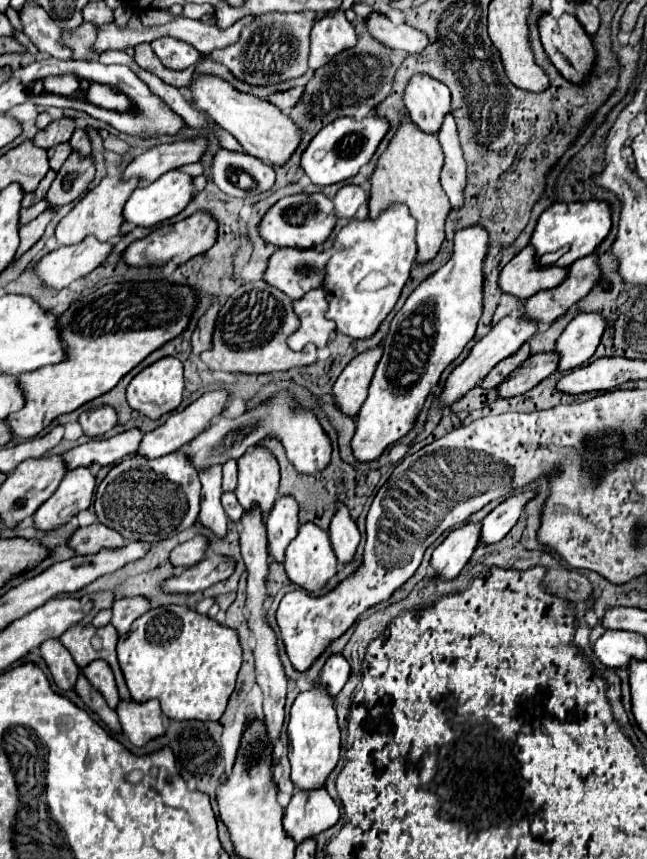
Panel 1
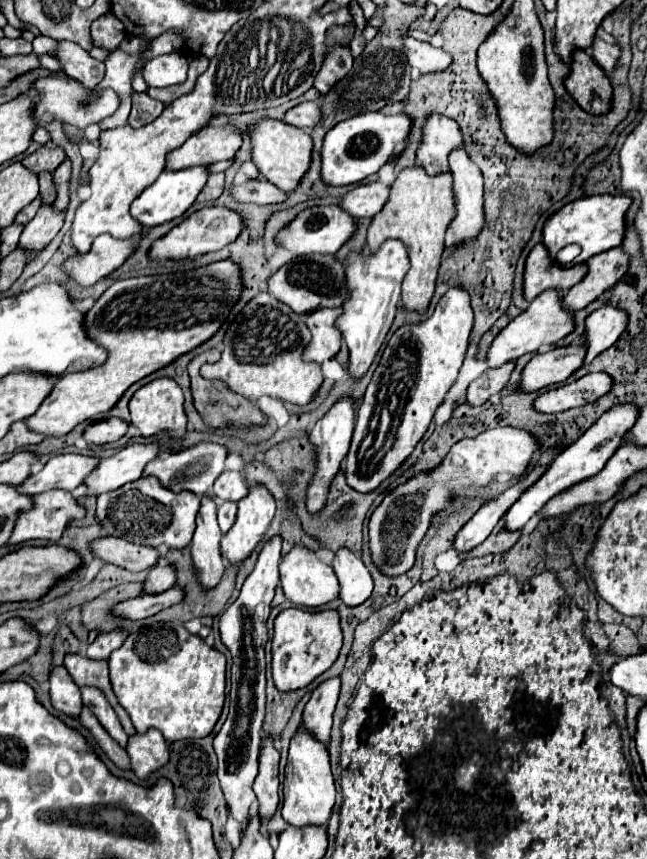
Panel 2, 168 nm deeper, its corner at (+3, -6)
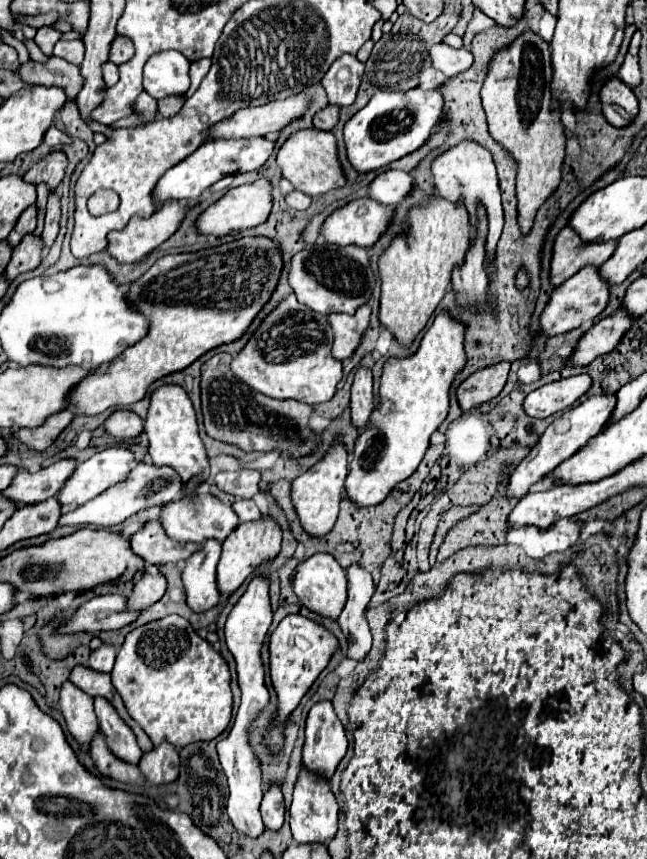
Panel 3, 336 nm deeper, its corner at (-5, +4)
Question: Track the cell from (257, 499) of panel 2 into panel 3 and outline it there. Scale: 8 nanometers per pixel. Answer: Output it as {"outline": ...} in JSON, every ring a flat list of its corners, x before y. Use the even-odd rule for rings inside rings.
{"outline":[[265,515,249,523,239,523,233,529,233,533,229,533,229,537,223,541,223,553,221,553,221,561,217,567,217,585,221,593,233,593,247,577,255,573,257,565,271,561,279,553,281,539,283,539,281,525,271,515]]}

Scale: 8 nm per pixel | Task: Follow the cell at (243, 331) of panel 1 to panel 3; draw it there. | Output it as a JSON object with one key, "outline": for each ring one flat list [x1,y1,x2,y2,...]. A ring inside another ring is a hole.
{"outline":[[291,293,279,301,261,321,247,345,233,357,231,371,257,393,277,399,295,399,307,405,325,403,335,395,337,383,343,377,343,365,333,359,331,343,333,333,327,317,305,307,297,301,295,293]]}

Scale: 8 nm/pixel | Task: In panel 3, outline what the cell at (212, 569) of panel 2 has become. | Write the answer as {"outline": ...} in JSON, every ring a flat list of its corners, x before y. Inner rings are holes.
{"outline":[[205,539,201,549,195,551,183,569,183,585,187,601,193,611,205,611,219,603,221,593,217,589,217,563,221,557,221,543,217,539]]}

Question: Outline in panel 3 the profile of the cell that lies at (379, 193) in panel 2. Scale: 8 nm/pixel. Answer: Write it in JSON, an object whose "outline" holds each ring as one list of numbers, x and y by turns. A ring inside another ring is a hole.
{"outline":[[387,169,367,185,367,197,375,199,381,205,397,205,409,195,411,189,413,177,409,173]]}

